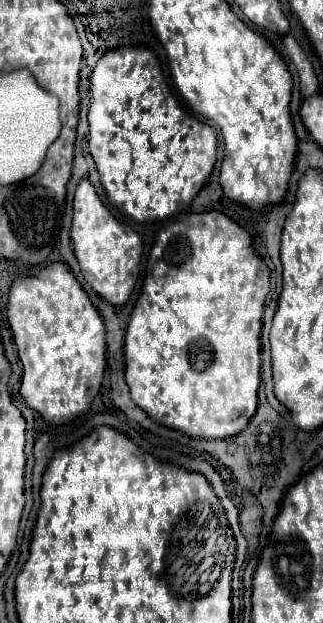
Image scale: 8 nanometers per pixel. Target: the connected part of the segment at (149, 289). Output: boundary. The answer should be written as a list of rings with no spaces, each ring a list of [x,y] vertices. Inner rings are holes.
[[[204,211],[204,213],[192,213],[182,221],[170,223],[164,229],[156,233],[156,241],[148,255],[146,275],[142,293],[132,309],[128,327],[126,327],[126,341],[124,341],[124,363],[126,363],[126,385],[130,387],[132,401],[148,413],[154,421],[168,425],[172,429],[178,429],[190,437],[202,437],[202,439],[226,439],[236,435],[240,429],[244,429],[250,421],[250,417],[256,413],[258,403],[258,387],[260,387],[260,329],[262,329],[262,315],[264,315],[264,301],[270,291],[270,269],[268,265],[256,255],[254,251],[254,239],[252,235],[242,229],[236,221],[232,221],[228,215],[220,211]]]

